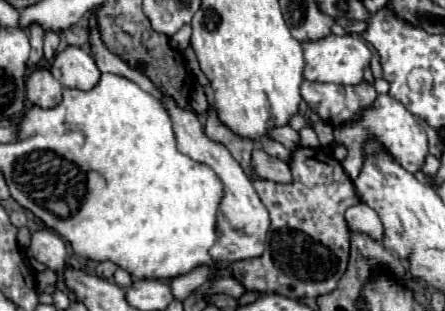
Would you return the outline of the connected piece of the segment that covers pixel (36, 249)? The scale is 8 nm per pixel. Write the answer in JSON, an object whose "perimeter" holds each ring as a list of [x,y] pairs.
{"perimeter":[[[43,228],[31,236],[29,254],[33,260],[41,262],[49,270],[63,270],[65,258],[67,258],[67,248],[57,232]]]}

